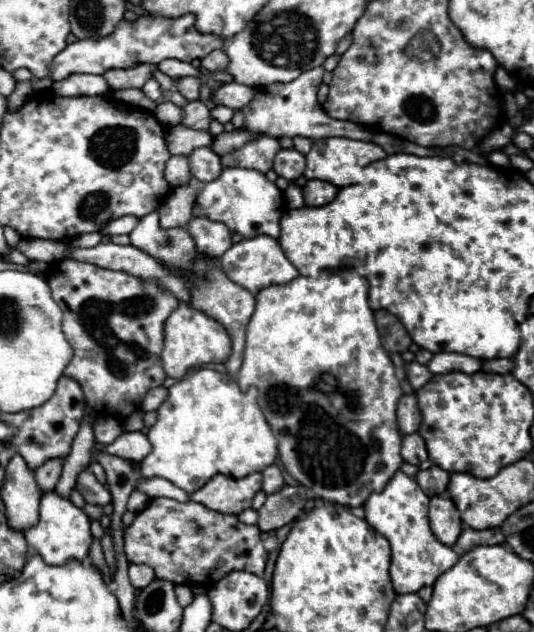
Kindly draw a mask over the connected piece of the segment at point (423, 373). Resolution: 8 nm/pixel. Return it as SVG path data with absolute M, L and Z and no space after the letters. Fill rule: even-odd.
M411 362L409 368L407 368L407 378L409 378L409 382L411 382L411 386L413 386L415 390L419 390L421 386L425 386L431 376L433 376L433 374L431 374L431 370L429 370L425 364Z

